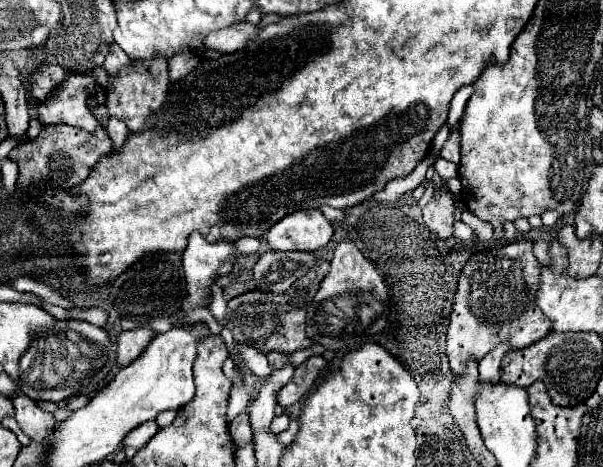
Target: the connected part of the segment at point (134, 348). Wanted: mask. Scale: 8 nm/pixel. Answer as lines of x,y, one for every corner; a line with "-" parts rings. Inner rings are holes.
148,328
120,332
118,334
118,364
120,366
132,364
134,358
138,358
138,354
142,354
146,350
146,344
150,344
150,340
154,336
156,336
156,332
152,332

